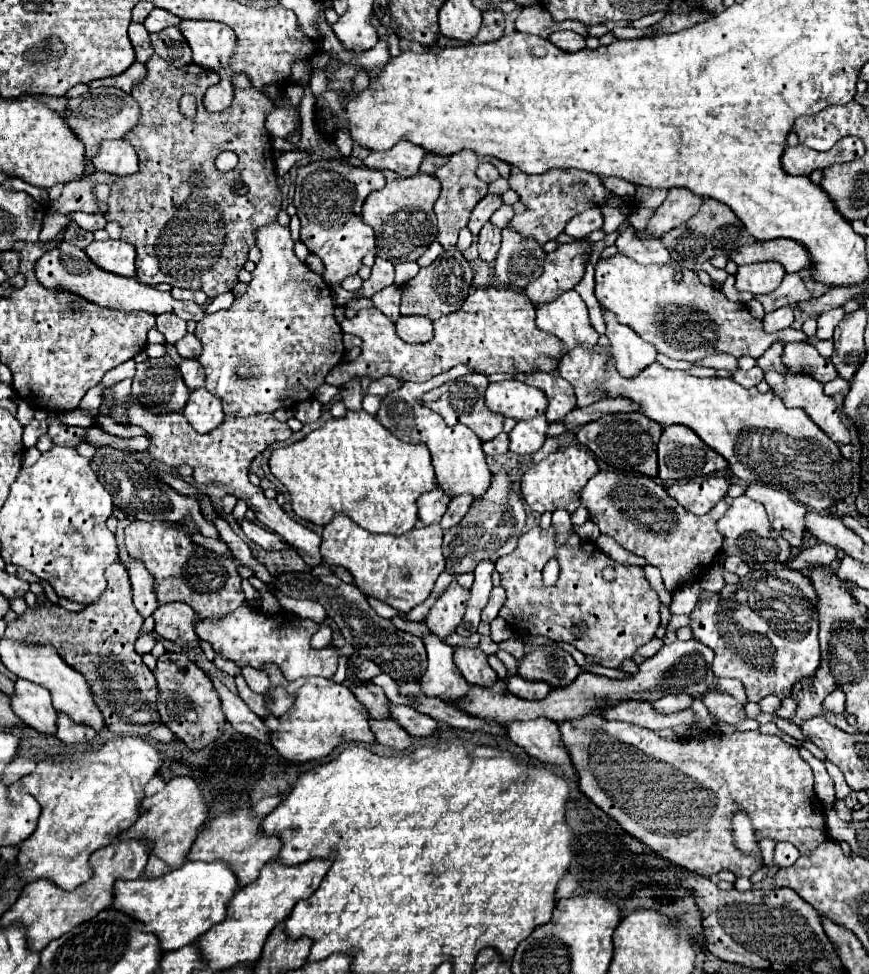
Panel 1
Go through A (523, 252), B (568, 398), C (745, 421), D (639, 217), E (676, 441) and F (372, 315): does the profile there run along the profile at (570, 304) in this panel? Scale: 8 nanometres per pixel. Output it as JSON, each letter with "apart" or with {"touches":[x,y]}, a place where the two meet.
{"A":"apart","B":"apart","C":{"touches":[580,345]},"D":"apart","E":"apart","F":{"touches":[547,332]}}

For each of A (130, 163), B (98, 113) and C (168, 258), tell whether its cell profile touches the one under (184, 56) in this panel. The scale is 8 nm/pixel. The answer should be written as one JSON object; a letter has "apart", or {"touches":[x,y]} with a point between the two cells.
{"A":"apart","B":"apart","C":{"touches":[170,63]}}

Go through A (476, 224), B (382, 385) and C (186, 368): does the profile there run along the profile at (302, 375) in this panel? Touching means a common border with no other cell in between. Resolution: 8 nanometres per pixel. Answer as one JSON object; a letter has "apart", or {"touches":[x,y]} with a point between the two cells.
{"A":"apart","B":"apart","C":{"touches":[203,371]}}

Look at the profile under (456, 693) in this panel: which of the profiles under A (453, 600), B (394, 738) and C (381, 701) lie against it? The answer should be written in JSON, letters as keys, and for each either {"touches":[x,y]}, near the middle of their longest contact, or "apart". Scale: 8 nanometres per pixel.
{"A":{"touches":[438,636]},"B":"apart","C":"apart"}

